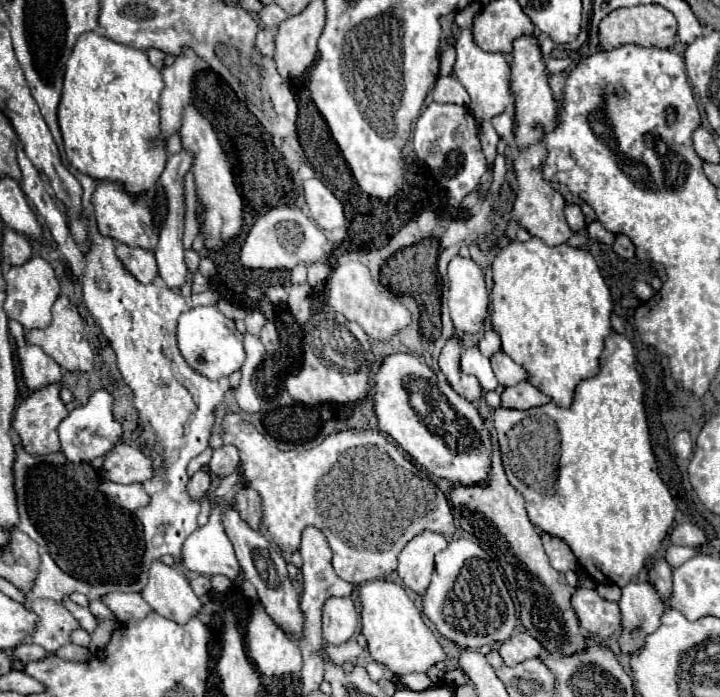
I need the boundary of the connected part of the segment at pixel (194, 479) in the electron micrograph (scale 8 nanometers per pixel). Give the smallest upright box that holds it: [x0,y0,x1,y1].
[186,471,212,501]

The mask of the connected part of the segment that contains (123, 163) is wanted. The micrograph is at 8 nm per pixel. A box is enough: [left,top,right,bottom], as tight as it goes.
[58,31,166,213]

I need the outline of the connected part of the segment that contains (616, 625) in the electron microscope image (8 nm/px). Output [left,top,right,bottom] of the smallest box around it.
[572,589,620,637]

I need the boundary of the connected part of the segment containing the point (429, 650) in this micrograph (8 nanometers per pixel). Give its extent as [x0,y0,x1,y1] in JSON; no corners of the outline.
[360,581,446,675]

